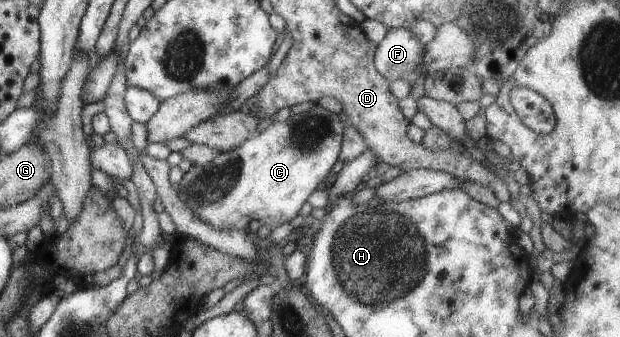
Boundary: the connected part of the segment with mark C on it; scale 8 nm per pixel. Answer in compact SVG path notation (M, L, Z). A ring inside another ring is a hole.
M314 104L309 110L291 115L284 121L271 123L253 137L242 141L236 148L219 152L202 166L191 164L176 185L175 193L196 218L214 228L234 228L247 232L258 225L276 228L290 222L310 193L326 178L332 164L338 159L344 125L332 112Z

